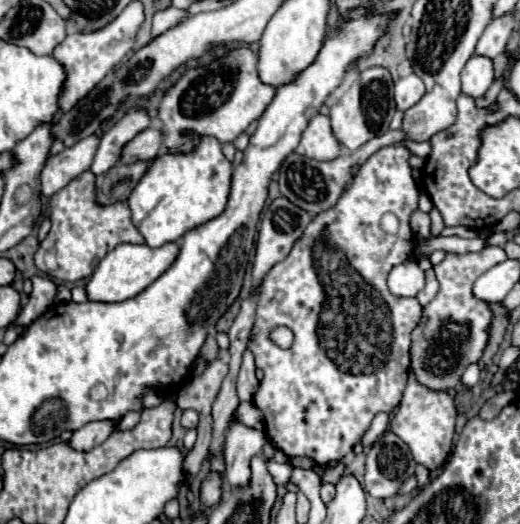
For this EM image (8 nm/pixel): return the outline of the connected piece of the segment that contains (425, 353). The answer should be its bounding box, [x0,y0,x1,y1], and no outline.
[408,246,504,392]

